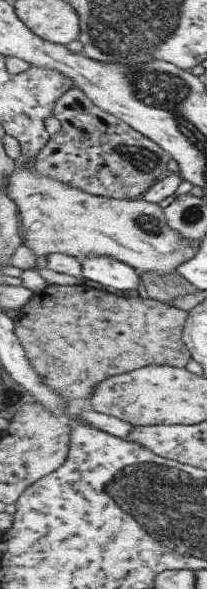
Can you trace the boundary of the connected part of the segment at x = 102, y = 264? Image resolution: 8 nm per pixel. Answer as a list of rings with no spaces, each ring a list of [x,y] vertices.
[[[90,256],[84,260],[82,272],[88,280],[103,286],[126,290],[133,294],[143,294],[142,277],[132,266],[110,256]]]

